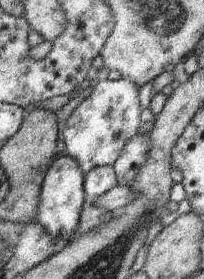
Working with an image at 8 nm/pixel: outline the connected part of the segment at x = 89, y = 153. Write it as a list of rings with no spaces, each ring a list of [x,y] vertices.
[[[129,79],[106,80],[93,83],[94,89],[66,120],[61,136],[65,154],[76,159],[84,175],[98,167],[114,166],[124,153],[125,146],[139,133],[143,122],[140,104],[140,88]]]

